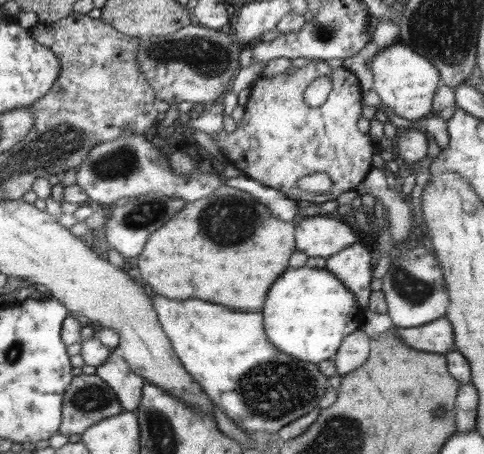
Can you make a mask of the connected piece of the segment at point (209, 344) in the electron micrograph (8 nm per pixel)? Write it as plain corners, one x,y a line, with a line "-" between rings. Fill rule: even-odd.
154,295
152,302
158,312
159,322
171,339
176,356
184,362
195,380
202,386
216,406
231,418
238,427
250,432
276,434
280,428
294,423
308,412
318,409
328,385
328,376
306,360
297,360
290,354
280,352
267,336
263,312
244,312
228,308
226,305
212,304
205,300
170,300

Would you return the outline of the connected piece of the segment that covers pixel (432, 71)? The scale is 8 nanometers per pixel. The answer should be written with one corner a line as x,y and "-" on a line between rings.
398,41
368,60
367,67
374,78
372,90
392,111
392,114
408,121
429,117
433,114
434,98
438,88
444,86
439,70
422,54

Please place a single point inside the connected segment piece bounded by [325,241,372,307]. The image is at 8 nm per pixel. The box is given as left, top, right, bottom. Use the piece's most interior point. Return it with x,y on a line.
352,266

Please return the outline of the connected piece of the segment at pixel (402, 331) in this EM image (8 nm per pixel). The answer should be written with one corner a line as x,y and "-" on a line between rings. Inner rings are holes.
445,316
419,327
396,327
394,331
404,343
422,352
444,355
456,349
454,329

